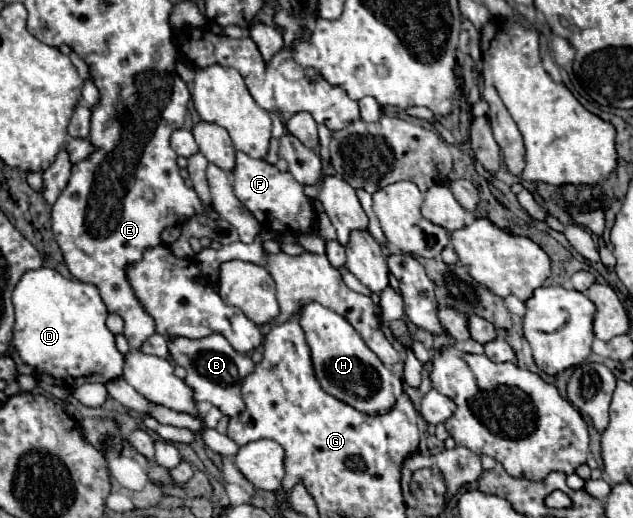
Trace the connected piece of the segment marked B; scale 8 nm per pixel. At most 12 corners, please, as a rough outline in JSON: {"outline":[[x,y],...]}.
{"outline":[[222,334],[174,338],[198,402],[238,416],[250,356]]}

